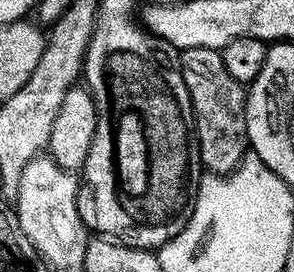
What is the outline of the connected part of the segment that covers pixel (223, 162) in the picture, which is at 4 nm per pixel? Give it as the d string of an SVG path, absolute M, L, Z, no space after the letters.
M186 48L179 53L179 65L183 69L186 90L192 103L192 118L194 121L194 144L198 149L198 160L205 164L212 174L227 174L239 164L241 157L249 147L248 131L244 121L244 105L246 92L240 83L230 74L226 74L226 66L222 62L220 52L215 48Z

